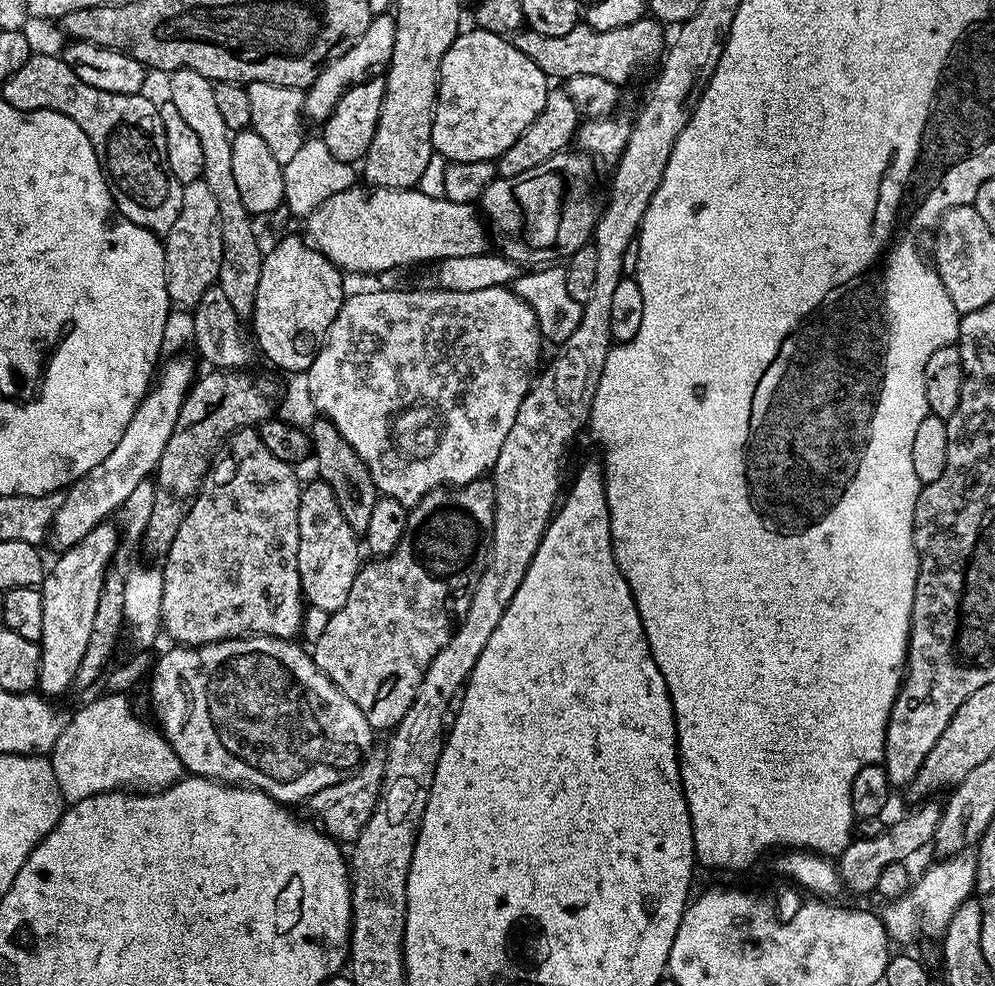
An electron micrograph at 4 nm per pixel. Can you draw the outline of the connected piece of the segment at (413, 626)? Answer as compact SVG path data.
M481 478L469 484L430 490L417 504L408 508L406 530L402 534L398 546L394 546L394 550L388 556L369 559L369 564L367 561L354 578L354 586L350 586L346 606L342 606L325 619L328 621L325 622L324 629L321 630L320 637L316 640L316 645L311 645L310 648L312 660L318 666L318 670L322 670L322 674L326 674L326 678L330 678L330 682L334 682L334 686L338 686L338 690L342 690L342 694L346 694L346 698L350 698L350 702L354 702L354 706L358 706L358 710L362 710L362 714L366 714L366 722L370 722L373 730L380 730L380 728L391 730L396 727L398 722L402 722L406 710L410 710L410 702L414 702L414 694L418 694L418 686L422 682L430 662L436 657L438 650L442 650L446 646L446 642L452 636L454 631L452 616L462 618L467 614L472 592L476 588L476 583L480 581L480 571L484 568L486 549L492 538L495 509L494 490L491 479L488 478Z

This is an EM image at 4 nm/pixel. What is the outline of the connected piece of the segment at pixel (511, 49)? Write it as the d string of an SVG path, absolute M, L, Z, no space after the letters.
M475 26L469 28L469 32L468 29L461 31L460 35L456 37L456 41L450 46L450 50L446 50L440 67L440 81L436 87L436 111L432 113L432 146L448 162L454 160L458 162L495 161L506 150L510 150L510 146L514 146L514 142L518 142L521 134L532 125L534 118L538 118L542 106L546 106L546 98L550 91L550 78L548 75L542 70L538 70L538 66L534 66L534 62L530 62L530 58L526 58L526 54L522 54L522 50L518 50L511 39Z

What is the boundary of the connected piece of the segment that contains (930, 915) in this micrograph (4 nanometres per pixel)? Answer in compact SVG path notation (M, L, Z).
M961 854L940 858L937 861L937 864L930 865L921 876L915 877L912 887L905 896L899 896L885 907L888 909L882 912L882 919L884 929L888 931L889 941L896 943L897 940L900 944L912 944L919 938L920 932L925 932L928 936L939 937L943 933L944 927L950 922L950 918L954 918L954 910L958 910L958 906L962 906L962 902L966 902L973 895L972 887L976 873L975 855Z

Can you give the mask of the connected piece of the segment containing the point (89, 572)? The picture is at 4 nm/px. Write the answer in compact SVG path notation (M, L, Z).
M105 522L94 526L94 530L90 530L90 534L86 534L86 538L82 538L82 542L78 542L73 548L67 548L64 552L59 553L55 557L56 561L51 562L50 567L44 576L44 582L40 585L39 590L42 594L42 638L40 639L40 678L38 681L38 688L45 697L56 698L52 696L58 696L62 692L66 691L75 683L76 675L78 674L78 666L82 666L82 658L86 654L86 645L90 642L90 630L94 630L94 613L98 611L98 594L102 594L102 582L104 581L104 575L106 570L113 563L112 555L116 552L116 532L118 536L118 528L112 525L112 522Z

